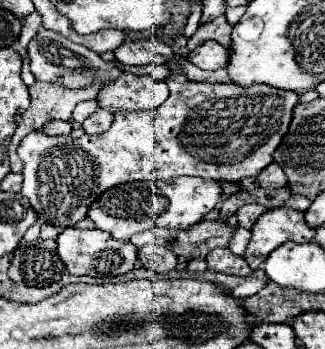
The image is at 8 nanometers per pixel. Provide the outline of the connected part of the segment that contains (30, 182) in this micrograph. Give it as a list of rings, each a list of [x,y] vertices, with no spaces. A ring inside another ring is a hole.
[[[172,70],[172,74],[168,74],[166,78],[170,96],[166,98],[166,102],[154,110],[118,110],[114,116],[112,126],[98,134],[98,136],[82,136],[82,138],[72,138],[72,136],[46,136],[44,132],[30,132],[28,136],[22,138],[20,146],[18,146],[18,156],[24,162],[22,168],[22,194],[26,198],[30,198],[30,204],[34,206],[34,210],[38,212],[38,216],[54,226],[74,226],[78,220],[86,218],[86,212],[90,208],[90,204],[108,188],[116,186],[116,184],[124,184],[124,182],[134,182],[134,180],[148,180],[148,182],[156,182],[156,180],[170,180],[176,176],[200,176],[200,178],[210,178],[210,180],[228,180],[228,182],[238,182],[246,176],[256,176],[262,168],[266,168],[272,162],[272,154],[278,148],[278,144],[282,142],[288,126],[290,126],[290,118],[292,118],[292,110],[298,104],[298,94],[288,92],[288,90],[278,90],[278,88],[270,88],[270,86],[250,86],[250,88],[242,88],[242,86],[234,86],[234,84],[206,84],[206,82],[192,82],[188,80],[184,74],[180,74],[178,70]]]

